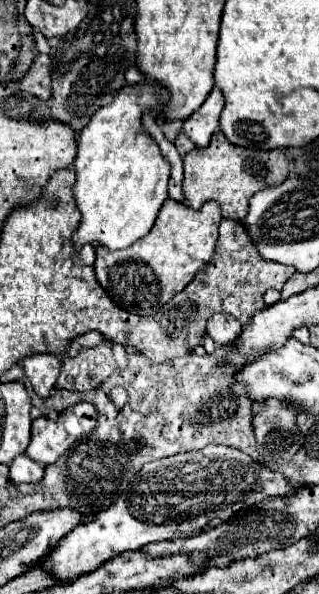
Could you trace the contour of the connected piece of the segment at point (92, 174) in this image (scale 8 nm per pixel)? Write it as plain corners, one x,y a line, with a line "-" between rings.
145,81
143,85
125,85
121,91
115,93
113,101
107,107
97,109
89,125
81,129
75,159
77,181
73,187
77,207
83,215
79,229
73,233
73,243
77,249
81,249
85,243
105,245
107,249
127,249
129,245
133,245
137,239
145,237
151,231
163,201
167,199
167,181
171,175
171,165
163,157
157,141
143,127
141,117
145,111
151,111
153,117
159,115
167,99
169,91
161,87
157,81

